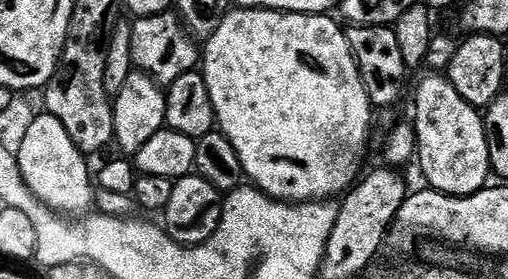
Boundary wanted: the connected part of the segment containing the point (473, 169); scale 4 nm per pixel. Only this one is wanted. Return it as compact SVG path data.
M428 76L416 92L416 149L420 170L429 187L441 194L463 196L489 185L492 165L484 119L444 76Z

